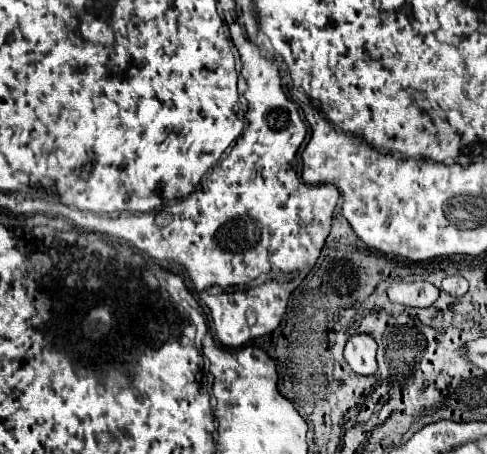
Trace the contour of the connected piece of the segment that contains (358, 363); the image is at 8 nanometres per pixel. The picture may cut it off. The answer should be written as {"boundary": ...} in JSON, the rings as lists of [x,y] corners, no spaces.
{"boundary":[[[356,334],[346,342],[344,358],[360,376],[376,374],[376,342],[368,334]]]}

